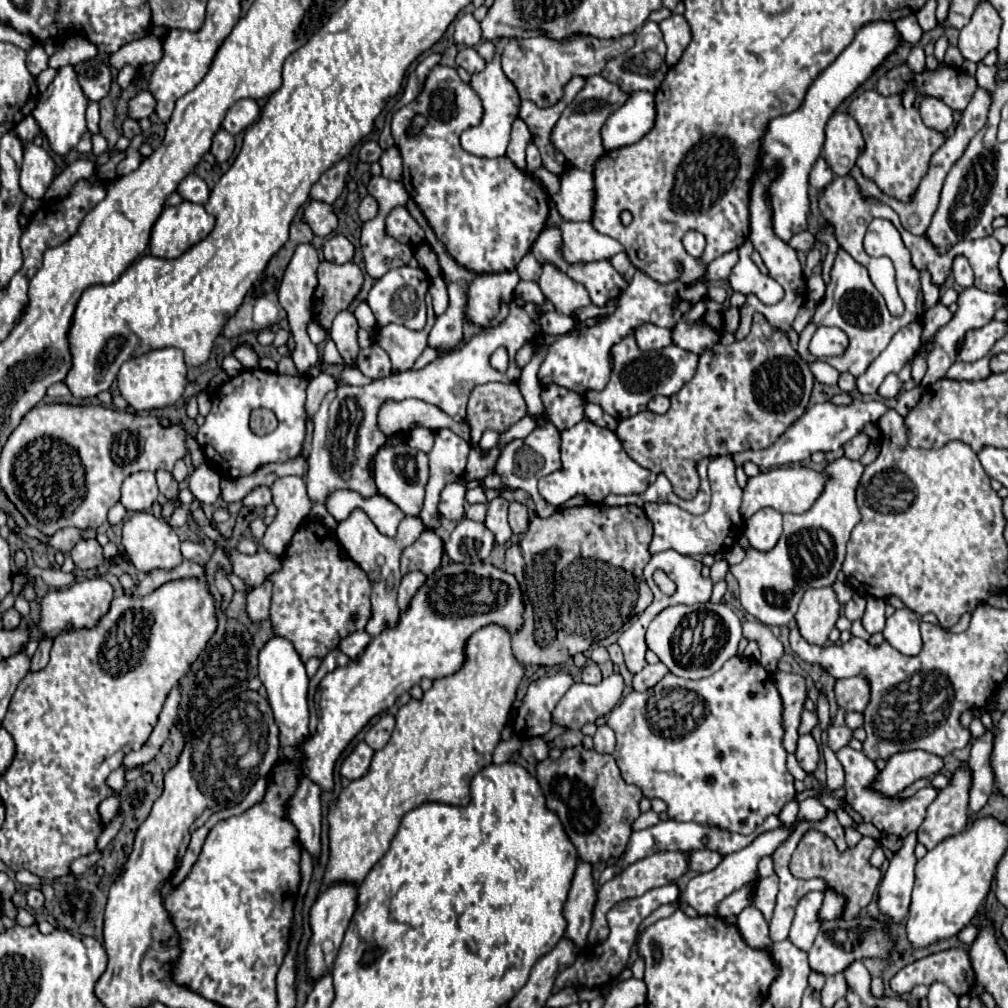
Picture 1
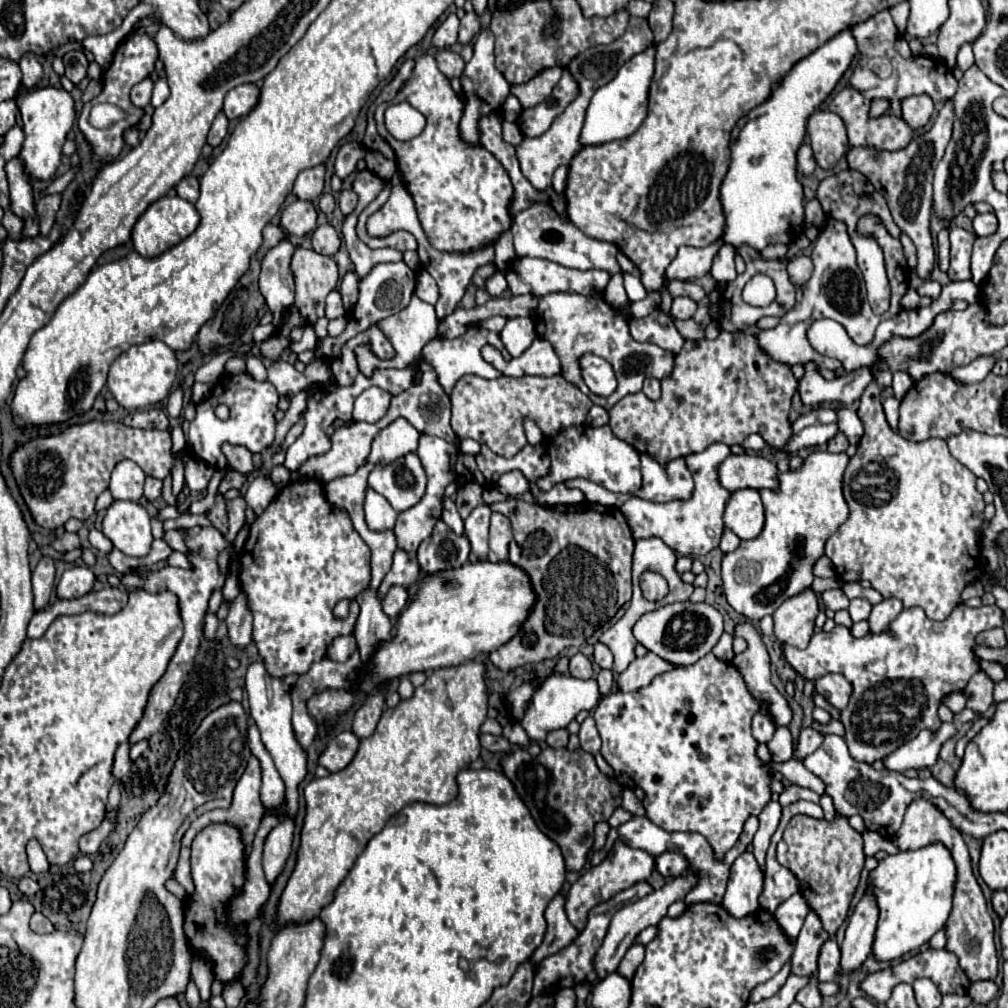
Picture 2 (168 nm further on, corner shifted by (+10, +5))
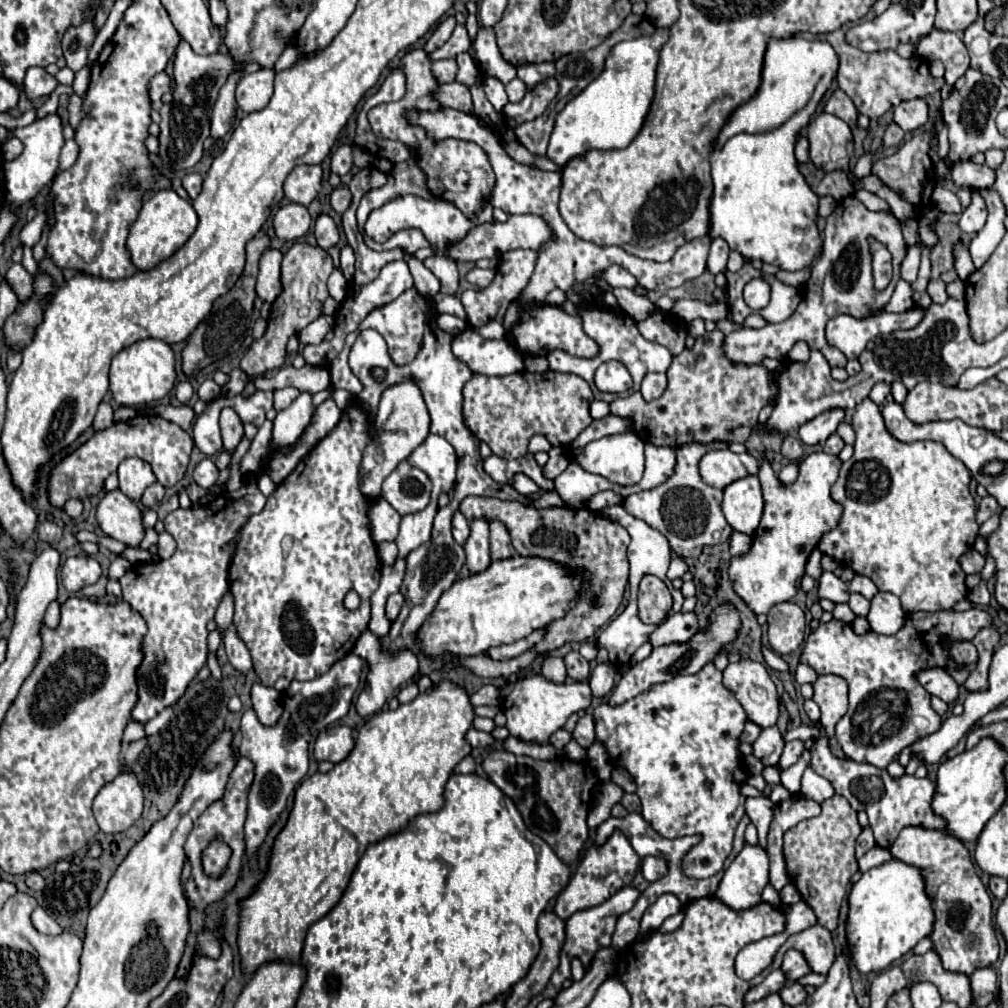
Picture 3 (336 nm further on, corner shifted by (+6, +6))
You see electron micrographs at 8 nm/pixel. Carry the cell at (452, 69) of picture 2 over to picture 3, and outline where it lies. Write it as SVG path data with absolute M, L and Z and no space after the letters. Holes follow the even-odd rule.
M442 59L442 61L432 61L432 75L436 77L438 83L450 83L456 79L456 61L454 59Z

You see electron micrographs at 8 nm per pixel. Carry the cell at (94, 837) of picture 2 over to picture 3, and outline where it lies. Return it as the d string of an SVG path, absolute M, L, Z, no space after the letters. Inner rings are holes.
M120 771L98 791L92 811L104 833L122 833L140 817L142 803L144 795L134 771Z

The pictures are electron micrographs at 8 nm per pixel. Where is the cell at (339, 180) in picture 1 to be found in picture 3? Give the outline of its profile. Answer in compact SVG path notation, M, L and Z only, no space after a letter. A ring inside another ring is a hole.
M298 165L284 181L284 195L292 203L310 205L310 201L322 189L322 169L320 165Z

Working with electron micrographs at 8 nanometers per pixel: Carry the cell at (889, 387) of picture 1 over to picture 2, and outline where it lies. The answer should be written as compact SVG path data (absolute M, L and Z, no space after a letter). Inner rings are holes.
M874 380L874 382L870 382L870 386L866 386L866 390L864 390L864 394L860 398L858 416L860 416L860 420L864 424L864 436L862 436L862 440L858 444L856 456L850 458L850 464L848 464L848 468L844 472L844 498L846 498L848 506L850 506L850 516L836 530L836 534L830 536L830 540L826 542L826 556L832 560L834 570L836 570L838 578L842 582L868 580L872 584L872 588L878 590L884 598L898 598L904 604L904 608L918 606L918 608L922 608L926 612L926 616L930 620L946 620L950 616L950 612L954 610L954 606L958 604L960 592L964 590L964 586L970 584L970 582L976 582L978 572L982 570L980 568L982 562L980 562L980 534L978 534L978 530L986 522L984 520L984 500L982 500L982 494L976 490L976 476L950 454L946 440L942 440L942 438L930 438L926 442L910 442L910 440L904 440L902 436L898 436L890 428L890 424L886 422L884 410L882 410L880 392L882 392L882 388Z

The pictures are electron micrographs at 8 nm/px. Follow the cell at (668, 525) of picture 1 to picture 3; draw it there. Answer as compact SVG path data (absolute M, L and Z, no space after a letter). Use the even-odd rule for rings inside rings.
M688 443L682 447L676 447L676 467L674 473L658 487L642 493L634 493L624 499L624 509L646 521L652 529L660 531L668 543L670 549L680 557L698 557L702 553L704 545L718 545L728 539L732 533L732 527L722 515L720 503L722 503L722 489L714 489L706 485L700 479L698 473L698 461L704 453L710 449L726 449L726 443Z

